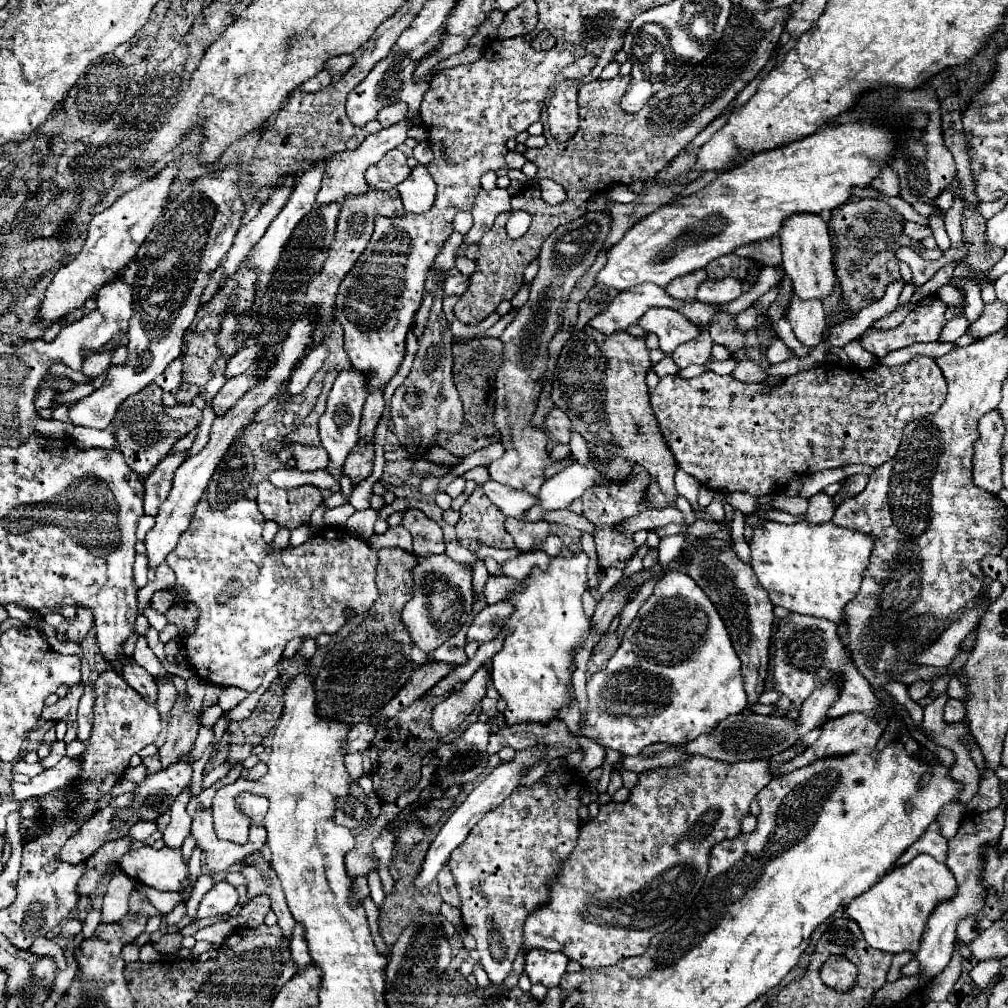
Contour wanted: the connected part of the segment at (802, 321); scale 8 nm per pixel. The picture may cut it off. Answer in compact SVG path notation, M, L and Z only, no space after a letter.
M791 297L785 317L791 323L795 337L805 347L815 347L821 343L825 331L825 313L821 301L799 301L797 297Z

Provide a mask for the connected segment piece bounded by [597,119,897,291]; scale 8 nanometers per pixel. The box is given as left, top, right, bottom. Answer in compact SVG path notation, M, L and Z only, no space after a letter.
M843 121L813 133L803 141L757 153L735 169L725 171L699 193L673 205L663 205L639 221L627 237L607 253L607 265L597 283L623 291L639 283L665 287L675 277L707 267L713 259L733 253L741 245L775 237L789 215L833 211L847 203L855 187L869 187L883 165L895 157L897 139L881 121Z

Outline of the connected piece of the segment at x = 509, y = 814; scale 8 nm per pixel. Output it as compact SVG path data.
M577 771L565 773L549 773L541 781L531 787L517 787L503 805L487 813L467 835L463 845L459 845L449 859L449 867L455 875L459 897L461 897L461 913L465 929L475 937L477 951L481 955L481 965L491 981L491 985L501 985L511 973L515 955L523 947L523 925L527 917L547 905L549 883L561 873L563 861L571 855L577 845L581 821L577 809L581 805L579 793L583 789L583 779Z

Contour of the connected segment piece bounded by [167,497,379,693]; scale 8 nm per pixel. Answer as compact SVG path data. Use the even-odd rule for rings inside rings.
M247 497L231 503L225 511L211 511L203 499L195 509L187 533L183 533L179 545L167 557L167 565L177 575L177 583L187 589L189 603L199 607L197 629L187 639L187 661L203 681L221 687L233 685L247 693L259 689L263 675L279 663L285 645L293 637L337 633L347 623L345 609L353 609L357 617L369 611L379 597L375 587L377 551L363 539L345 529L327 529L327 535L321 531L311 543L271 555L269 545L261 539L263 523L265 519L255 501Z

